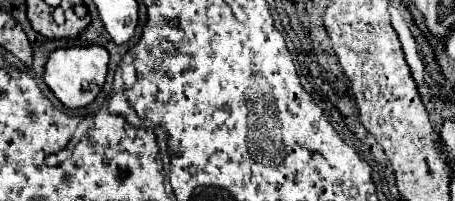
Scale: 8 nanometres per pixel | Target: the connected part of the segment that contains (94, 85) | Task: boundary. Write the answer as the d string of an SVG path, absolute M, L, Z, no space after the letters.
M98 44L70 46L70 48L58 48L48 56L48 62L44 64L44 82L66 108L82 108L96 98L106 80L106 72L108 72L106 48Z

